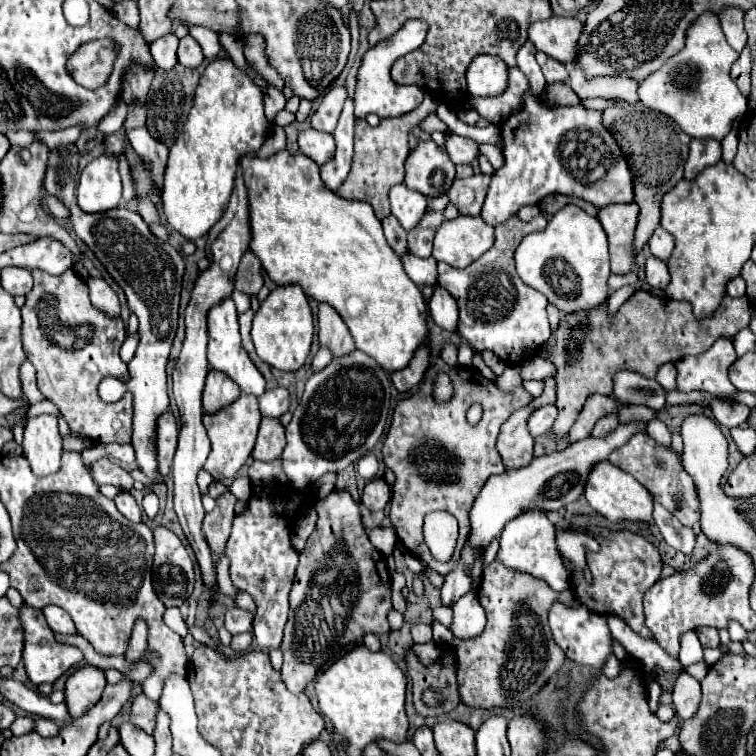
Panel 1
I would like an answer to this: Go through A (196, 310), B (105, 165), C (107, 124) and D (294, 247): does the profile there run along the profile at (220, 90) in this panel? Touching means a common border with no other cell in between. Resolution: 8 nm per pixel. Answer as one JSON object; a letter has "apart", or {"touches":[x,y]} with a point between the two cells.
{"A":{"touches":[226,204]},"B":"apart","C":"apart","D":{"touches":[243,155]}}

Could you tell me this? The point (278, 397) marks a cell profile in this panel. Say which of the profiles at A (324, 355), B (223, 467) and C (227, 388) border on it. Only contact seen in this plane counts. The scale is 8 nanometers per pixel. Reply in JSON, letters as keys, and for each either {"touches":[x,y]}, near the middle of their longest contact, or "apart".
{"A":"apart","B":{"touches":[259,407]},"C":"apart"}

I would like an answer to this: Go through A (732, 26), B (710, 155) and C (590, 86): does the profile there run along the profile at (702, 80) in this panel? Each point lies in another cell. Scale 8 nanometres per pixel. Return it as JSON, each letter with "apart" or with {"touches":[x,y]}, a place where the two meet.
{"A":{"touches":[724,35]},"B":{"touches":[706,139]},"C":{"touches":[636,92]}}

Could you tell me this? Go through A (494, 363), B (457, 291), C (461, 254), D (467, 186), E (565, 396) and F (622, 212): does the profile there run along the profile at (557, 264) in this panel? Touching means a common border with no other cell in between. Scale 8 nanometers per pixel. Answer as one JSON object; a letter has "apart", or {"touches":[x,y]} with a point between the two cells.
{"A":"apart","B":{"touches":[516,270]},"C":"apart","D":"apart","E":{"touches":[584,311]},"F":{"touches":[607,242]}}

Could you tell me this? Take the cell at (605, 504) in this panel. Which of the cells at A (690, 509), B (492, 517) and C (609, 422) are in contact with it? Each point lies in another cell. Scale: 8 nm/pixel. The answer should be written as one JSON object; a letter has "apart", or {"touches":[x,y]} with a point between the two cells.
{"A":{"touches":[632,476]},"B":{"touches":[588,472]},"C":"apart"}

